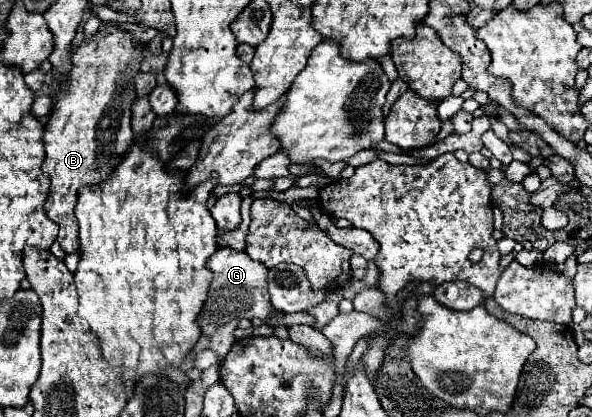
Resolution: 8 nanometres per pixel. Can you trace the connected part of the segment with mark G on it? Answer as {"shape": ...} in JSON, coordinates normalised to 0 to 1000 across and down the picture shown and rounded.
{"shape":[[[370,595],[346,633],[360,652],[356,691],[346,719],[346,734],[340,753],[333,758],[333,777],[340,787],[340,801],[353,811],[353,839],[360,839],[370,863],[380,863],[383,844],[390,839],[397,820],[397,787],[404,767],[410,763],[444,763],[461,748],[461,734],[454,724],[451,705],[451,643],[441,638],[441,628],[424,624],[414,604],[400,604],[394,595]]]}

